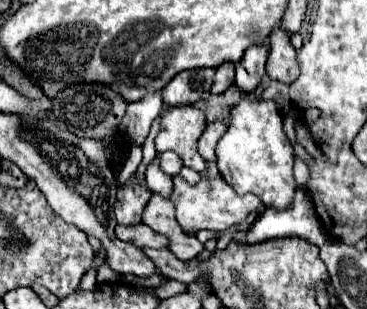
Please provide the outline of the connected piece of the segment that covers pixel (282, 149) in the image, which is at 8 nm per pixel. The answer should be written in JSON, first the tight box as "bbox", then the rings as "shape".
{"bbox":[216,98,298,210],"shape":[[[242,98],[238,106],[232,108],[228,118],[228,130],[216,146],[218,170],[222,178],[242,196],[254,194],[264,206],[274,210],[286,210],[294,200],[298,184],[294,180],[294,150],[282,128],[282,116],[274,102],[262,98],[250,100]]]}

